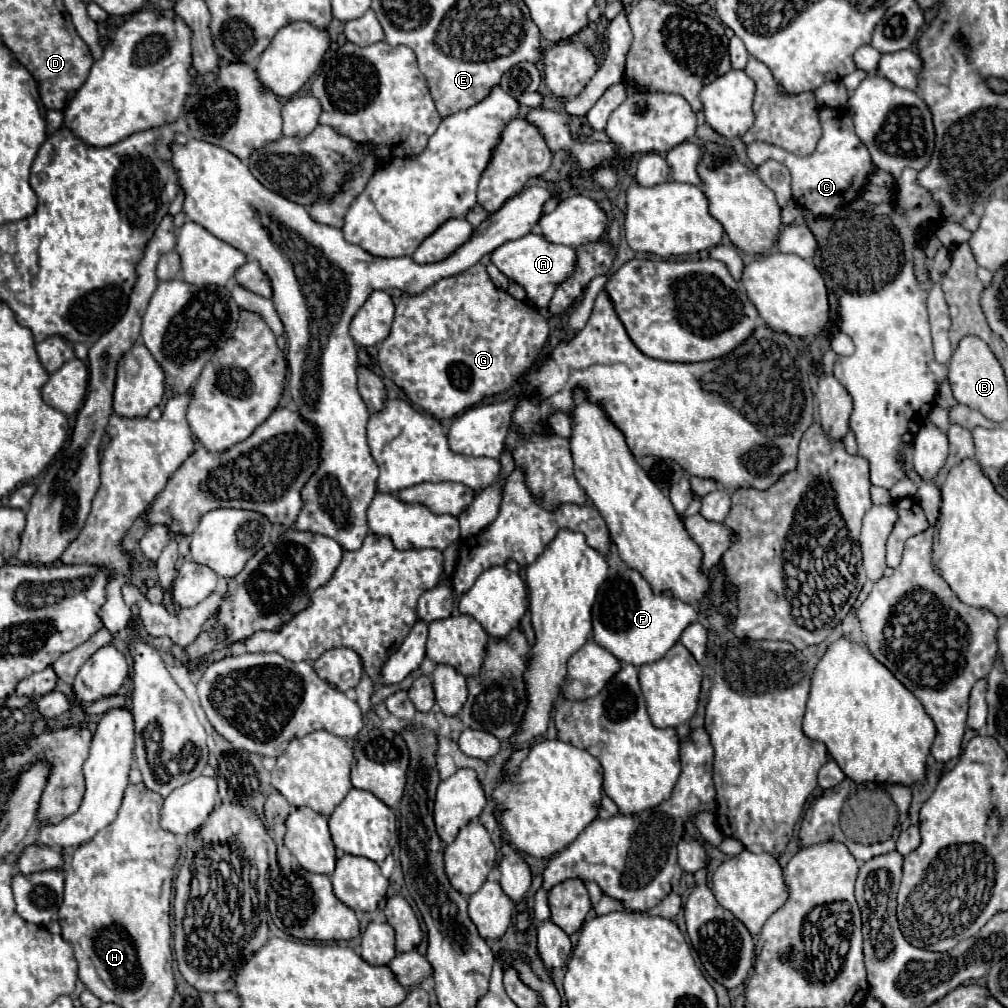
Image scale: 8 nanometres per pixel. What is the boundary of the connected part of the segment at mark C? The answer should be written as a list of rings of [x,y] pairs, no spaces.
[[[820,108],[820,124],[822,124],[822,138],[818,148],[810,156],[794,156],[778,146],[766,146],[764,142],[752,142],[748,146],[748,158],[754,166],[760,166],[768,158],[784,164],[792,174],[792,196],[794,200],[814,212],[814,214],[832,214],[840,204],[848,204],[858,198],[864,184],[868,182],[866,176],[874,168],[870,162],[870,154],[862,140],[854,134],[854,124],[844,108]]]

